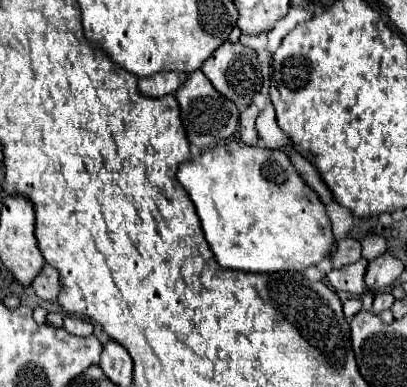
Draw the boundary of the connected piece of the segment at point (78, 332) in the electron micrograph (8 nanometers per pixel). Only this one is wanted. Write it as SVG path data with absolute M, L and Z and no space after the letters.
M65 316L63 328L75 336L89 336L93 332L93 324L83 318L77 318L77 316Z

